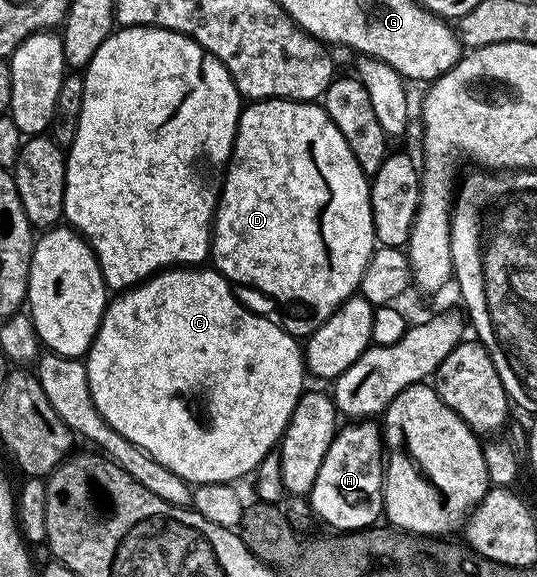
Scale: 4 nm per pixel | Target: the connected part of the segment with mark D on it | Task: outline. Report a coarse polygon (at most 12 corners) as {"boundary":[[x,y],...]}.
{"boundary":[[324,105],[237,121],[211,262],[298,340],[358,293],[370,175]]}

